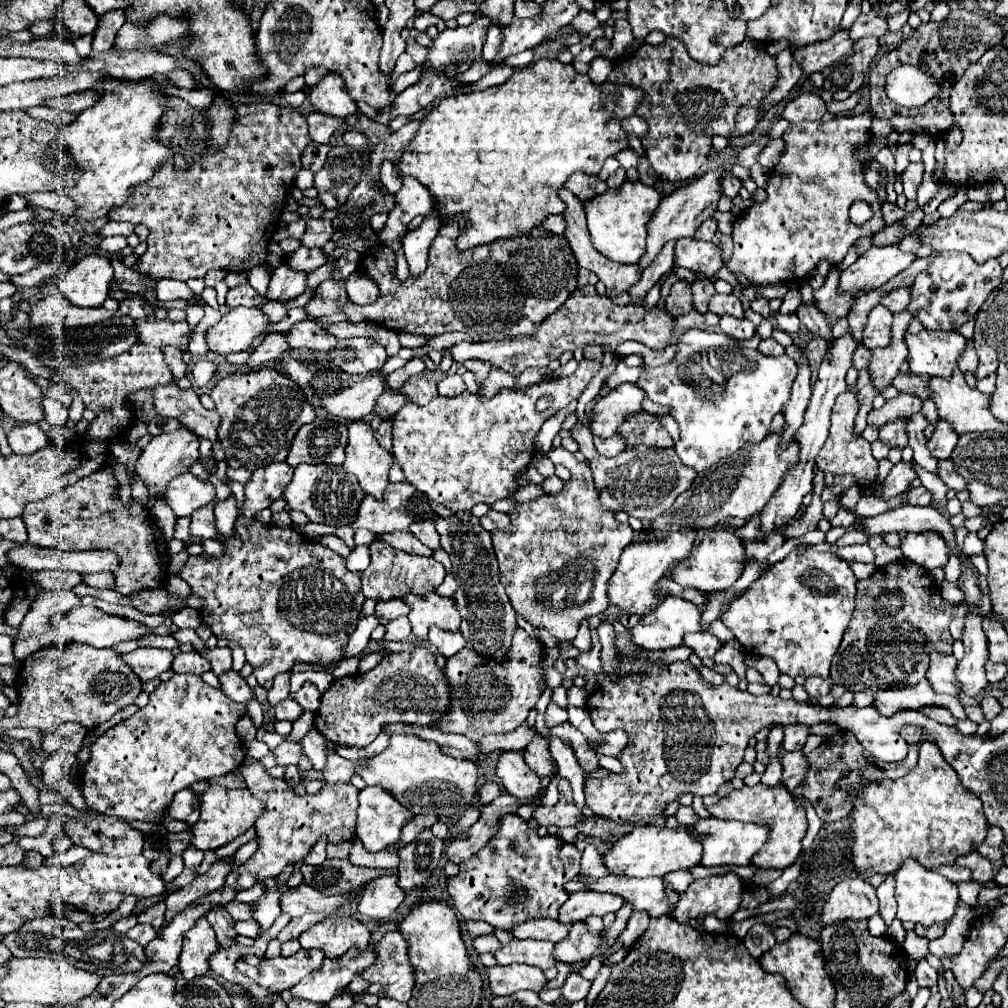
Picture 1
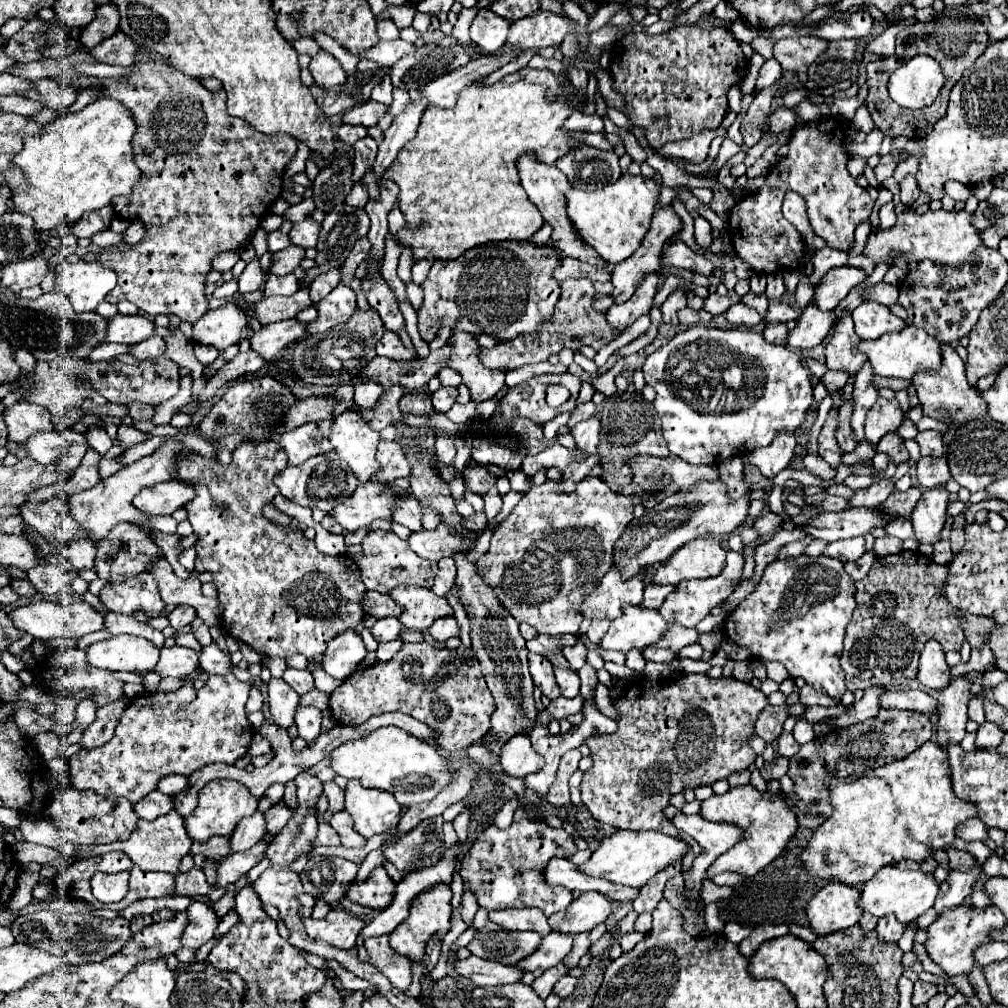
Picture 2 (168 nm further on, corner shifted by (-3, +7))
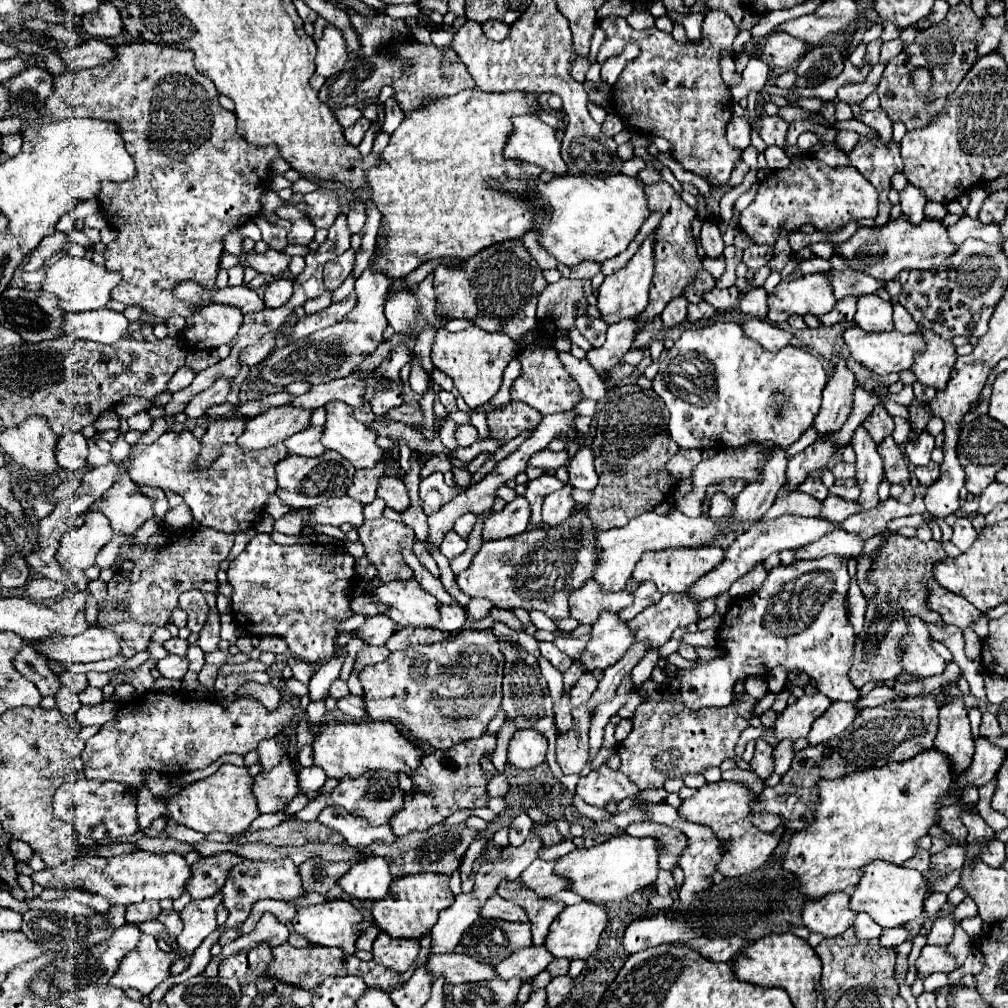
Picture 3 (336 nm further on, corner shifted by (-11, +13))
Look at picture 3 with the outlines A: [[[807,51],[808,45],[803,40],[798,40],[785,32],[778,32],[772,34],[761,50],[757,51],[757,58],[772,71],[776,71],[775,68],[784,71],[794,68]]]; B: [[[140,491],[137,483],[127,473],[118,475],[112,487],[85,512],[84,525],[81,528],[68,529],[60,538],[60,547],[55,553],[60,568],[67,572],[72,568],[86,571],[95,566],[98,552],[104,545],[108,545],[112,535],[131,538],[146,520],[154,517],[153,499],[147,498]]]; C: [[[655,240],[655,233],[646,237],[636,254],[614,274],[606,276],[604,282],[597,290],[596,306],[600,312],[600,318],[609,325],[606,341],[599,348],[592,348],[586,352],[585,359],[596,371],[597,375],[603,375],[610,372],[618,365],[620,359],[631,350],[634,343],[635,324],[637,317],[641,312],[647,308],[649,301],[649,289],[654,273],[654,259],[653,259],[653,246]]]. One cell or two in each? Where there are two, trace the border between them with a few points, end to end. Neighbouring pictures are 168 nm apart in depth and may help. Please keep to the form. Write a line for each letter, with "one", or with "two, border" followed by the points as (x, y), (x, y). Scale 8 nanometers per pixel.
A: one
B: two, border (90, 510), (99, 511), (108, 520), (113, 534)
C: two, border (636, 319), (623, 319), (609, 325)

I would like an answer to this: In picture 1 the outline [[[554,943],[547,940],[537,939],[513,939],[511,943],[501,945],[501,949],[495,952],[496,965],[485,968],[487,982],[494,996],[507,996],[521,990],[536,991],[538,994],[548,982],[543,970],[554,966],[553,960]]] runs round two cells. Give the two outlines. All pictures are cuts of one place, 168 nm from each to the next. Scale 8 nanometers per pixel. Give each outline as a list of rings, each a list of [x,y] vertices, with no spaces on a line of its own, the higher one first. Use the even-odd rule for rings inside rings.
[[[513,939],[511,943],[501,945],[495,952],[496,965],[508,966],[511,964],[531,965],[541,970],[554,966],[554,943],[537,939]]]
[[[495,965],[485,968],[487,982],[494,996],[507,996],[521,990],[536,991],[538,994],[548,982],[543,970],[531,965]]]

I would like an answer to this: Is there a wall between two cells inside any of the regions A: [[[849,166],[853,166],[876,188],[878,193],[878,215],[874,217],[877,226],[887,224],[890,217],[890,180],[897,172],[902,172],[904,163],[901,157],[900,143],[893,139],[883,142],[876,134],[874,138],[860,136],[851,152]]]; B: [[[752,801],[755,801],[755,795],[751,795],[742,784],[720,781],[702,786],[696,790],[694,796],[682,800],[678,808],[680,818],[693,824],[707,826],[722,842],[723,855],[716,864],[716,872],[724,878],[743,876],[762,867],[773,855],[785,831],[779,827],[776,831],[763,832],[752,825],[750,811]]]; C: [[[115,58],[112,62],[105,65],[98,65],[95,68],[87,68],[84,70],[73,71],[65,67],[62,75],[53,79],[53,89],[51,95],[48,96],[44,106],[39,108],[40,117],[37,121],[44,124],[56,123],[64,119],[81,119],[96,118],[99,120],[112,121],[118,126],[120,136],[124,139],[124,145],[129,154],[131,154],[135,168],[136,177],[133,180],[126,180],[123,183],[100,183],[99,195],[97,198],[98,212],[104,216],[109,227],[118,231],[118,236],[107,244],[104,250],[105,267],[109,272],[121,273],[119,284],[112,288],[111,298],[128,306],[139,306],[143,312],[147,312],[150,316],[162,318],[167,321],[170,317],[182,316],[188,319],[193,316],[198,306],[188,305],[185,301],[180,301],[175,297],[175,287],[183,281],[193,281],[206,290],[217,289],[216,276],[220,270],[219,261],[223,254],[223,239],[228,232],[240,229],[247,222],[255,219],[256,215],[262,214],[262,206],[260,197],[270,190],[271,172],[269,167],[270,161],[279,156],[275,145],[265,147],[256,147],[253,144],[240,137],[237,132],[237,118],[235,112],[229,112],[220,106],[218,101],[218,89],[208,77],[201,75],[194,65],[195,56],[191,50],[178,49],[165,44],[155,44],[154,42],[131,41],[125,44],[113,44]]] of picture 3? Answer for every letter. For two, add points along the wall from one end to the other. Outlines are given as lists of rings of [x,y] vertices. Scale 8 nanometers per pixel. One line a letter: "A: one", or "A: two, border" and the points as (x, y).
A: one
B: one
C: one

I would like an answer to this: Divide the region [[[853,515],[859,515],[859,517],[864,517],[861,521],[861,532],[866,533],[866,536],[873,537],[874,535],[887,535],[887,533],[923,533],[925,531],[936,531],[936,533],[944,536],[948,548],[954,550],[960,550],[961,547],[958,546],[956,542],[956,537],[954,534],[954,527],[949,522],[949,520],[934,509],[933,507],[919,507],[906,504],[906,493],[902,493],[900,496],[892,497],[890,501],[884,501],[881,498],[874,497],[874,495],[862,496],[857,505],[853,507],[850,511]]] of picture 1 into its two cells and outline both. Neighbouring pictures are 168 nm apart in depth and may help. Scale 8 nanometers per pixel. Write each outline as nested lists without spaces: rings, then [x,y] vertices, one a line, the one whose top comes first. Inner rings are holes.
[[[902,493],[900,496],[892,497],[890,501],[884,501],[881,498],[874,497],[874,495],[862,496],[857,505],[851,509],[853,515],[859,515],[859,517],[876,517],[880,513],[885,513],[885,510],[894,509],[894,506],[906,504],[906,493]]]
[[[909,504],[894,506],[876,517],[866,517],[861,521],[861,532],[866,536],[887,535],[887,533],[923,533],[936,531],[944,536],[948,548],[960,550],[956,542],[954,527],[949,520],[933,507],[919,507]]]

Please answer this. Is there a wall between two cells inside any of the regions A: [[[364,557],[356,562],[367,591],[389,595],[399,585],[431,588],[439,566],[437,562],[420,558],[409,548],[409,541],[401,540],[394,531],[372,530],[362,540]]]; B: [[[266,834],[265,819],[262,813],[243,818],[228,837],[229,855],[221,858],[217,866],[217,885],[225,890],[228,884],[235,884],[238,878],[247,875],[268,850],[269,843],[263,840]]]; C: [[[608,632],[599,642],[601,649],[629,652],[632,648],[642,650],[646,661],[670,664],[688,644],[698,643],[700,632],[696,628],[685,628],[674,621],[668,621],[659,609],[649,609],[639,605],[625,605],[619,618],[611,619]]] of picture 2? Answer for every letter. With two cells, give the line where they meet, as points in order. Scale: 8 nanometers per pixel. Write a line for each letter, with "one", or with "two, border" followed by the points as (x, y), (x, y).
A: one
B: two, border (262, 840), (260, 839), (243, 851), (230, 852)
C: two, border (674, 624), (658, 641), (651, 643), (643, 650)

